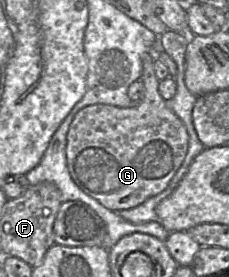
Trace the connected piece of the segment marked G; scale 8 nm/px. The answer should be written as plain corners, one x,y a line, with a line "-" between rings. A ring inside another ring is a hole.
154,53
144,55
141,77
141,81
144,84
144,94
138,103
128,108
106,104
94,104
85,106
75,115
67,133
66,159
68,170
72,179
77,184
77,186
87,195
98,200
103,206
113,211
134,208
146,201
148,198
164,191
170,180
182,165
188,151
189,135
187,129
183,122
178,118
178,116
166,106
165,100
159,93
159,80
157,79
154,71
154,59

